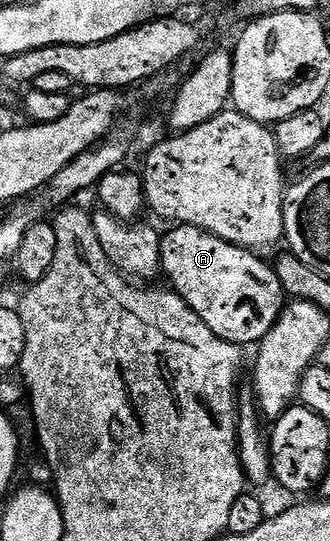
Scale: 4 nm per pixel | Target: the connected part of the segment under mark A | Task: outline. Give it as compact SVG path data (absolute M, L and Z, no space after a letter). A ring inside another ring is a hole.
M176 225L173 231L164 231L160 240L160 269L163 278L168 278L171 290L186 301L186 305L210 328L215 336L224 341L230 341L239 347L250 347L259 344L266 333L277 323L285 305L286 296L284 286L278 277L275 268L262 261L261 256L248 251L244 247L234 246L219 238L209 235L207 231L197 227Z

